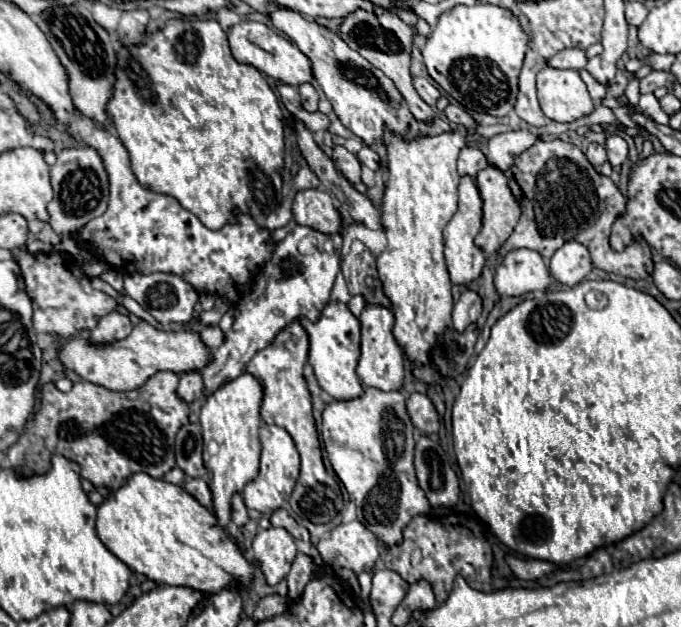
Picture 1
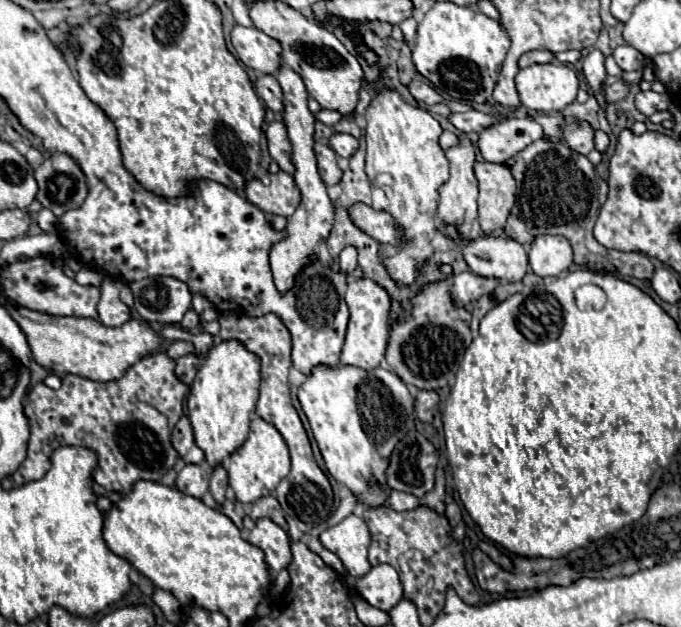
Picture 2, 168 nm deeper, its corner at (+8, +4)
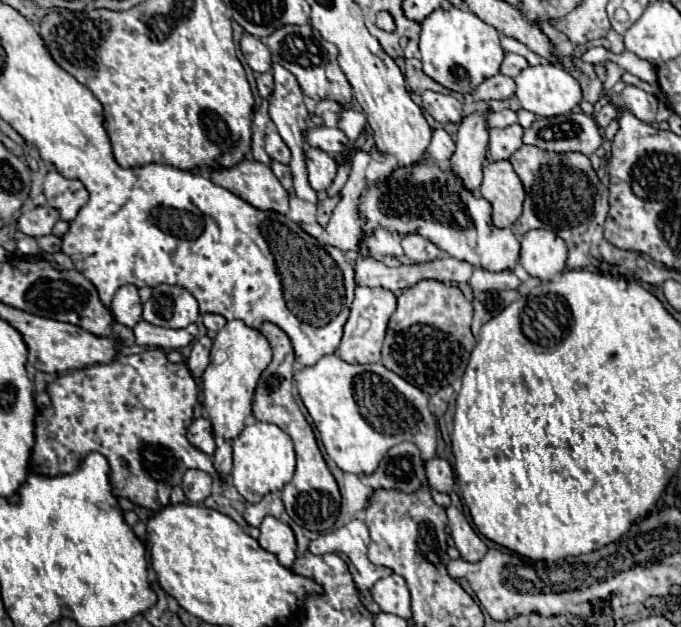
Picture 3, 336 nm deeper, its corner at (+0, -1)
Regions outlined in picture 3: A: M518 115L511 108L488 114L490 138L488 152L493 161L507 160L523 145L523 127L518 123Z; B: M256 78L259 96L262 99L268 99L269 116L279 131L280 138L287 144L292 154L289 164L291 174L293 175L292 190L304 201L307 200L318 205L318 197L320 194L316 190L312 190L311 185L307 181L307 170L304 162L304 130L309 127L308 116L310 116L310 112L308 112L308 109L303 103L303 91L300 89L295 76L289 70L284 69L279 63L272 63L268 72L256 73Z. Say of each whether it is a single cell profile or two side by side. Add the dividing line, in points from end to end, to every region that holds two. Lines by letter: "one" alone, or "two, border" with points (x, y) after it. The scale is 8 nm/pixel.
A: two, border (517, 123), (511, 123), (504, 127), (492, 127), (490, 129)
B: two, border (270, 70), (272, 84), (270, 93), (267, 96), (268, 98)

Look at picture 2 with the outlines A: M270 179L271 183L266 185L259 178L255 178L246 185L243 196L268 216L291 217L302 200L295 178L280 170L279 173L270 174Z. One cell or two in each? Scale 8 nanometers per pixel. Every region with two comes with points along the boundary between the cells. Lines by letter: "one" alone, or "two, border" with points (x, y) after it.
A: one

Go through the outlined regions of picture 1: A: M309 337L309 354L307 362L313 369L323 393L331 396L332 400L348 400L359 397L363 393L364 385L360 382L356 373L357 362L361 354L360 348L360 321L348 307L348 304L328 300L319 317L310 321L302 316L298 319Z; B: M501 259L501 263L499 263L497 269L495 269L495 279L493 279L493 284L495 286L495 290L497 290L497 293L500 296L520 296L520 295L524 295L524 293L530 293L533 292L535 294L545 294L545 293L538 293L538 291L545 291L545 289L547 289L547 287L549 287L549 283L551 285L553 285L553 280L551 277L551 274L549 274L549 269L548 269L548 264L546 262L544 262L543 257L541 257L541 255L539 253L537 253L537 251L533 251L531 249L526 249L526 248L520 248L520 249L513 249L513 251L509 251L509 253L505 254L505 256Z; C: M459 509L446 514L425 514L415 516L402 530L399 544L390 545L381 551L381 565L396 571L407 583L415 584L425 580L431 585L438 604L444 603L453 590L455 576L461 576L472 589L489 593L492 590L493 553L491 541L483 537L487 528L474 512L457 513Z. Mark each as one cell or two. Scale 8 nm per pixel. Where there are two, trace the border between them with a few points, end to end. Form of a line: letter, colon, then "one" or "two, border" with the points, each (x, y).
A: one
B: one
C: one

